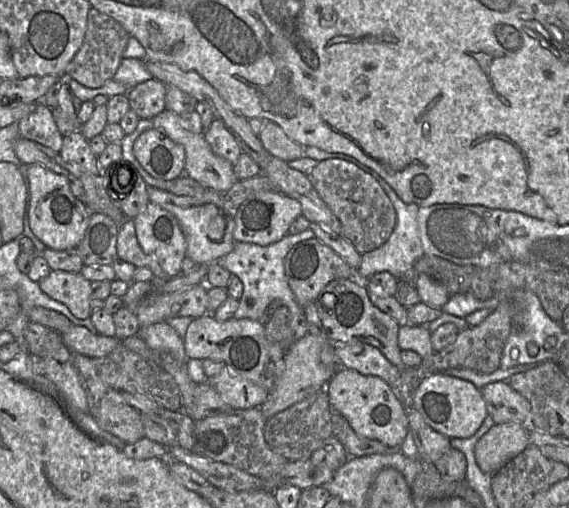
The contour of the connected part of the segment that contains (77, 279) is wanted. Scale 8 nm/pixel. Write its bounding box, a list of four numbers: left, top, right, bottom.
[39,270,91,318]

